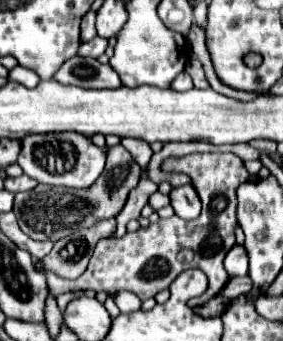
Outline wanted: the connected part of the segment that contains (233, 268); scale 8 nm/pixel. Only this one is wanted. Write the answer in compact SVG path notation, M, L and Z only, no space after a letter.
M234 245L226 259L224 259L224 267L228 271L230 277L246 277L248 275L248 257L246 257L246 249L240 245Z

